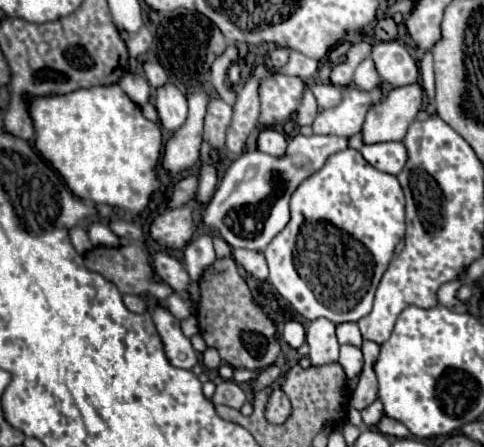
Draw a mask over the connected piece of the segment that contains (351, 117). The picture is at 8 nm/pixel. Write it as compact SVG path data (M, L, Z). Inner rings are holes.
M344 85L342 101L336 107L320 111L312 129L316 135L338 135L350 139L360 133L368 109L380 101L382 85L376 85L370 91L364 91L356 85Z

